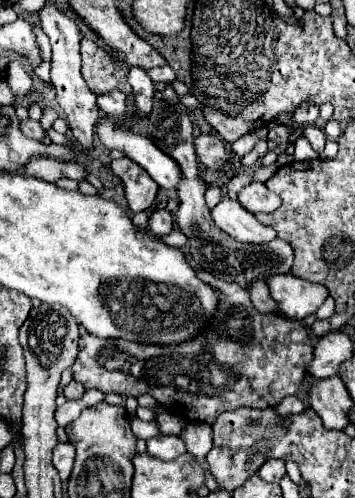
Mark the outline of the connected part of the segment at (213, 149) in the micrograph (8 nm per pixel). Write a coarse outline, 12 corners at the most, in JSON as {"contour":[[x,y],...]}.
{"contour":[[216,134],[194,138],[198,162],[212,170],[228,160]]}

